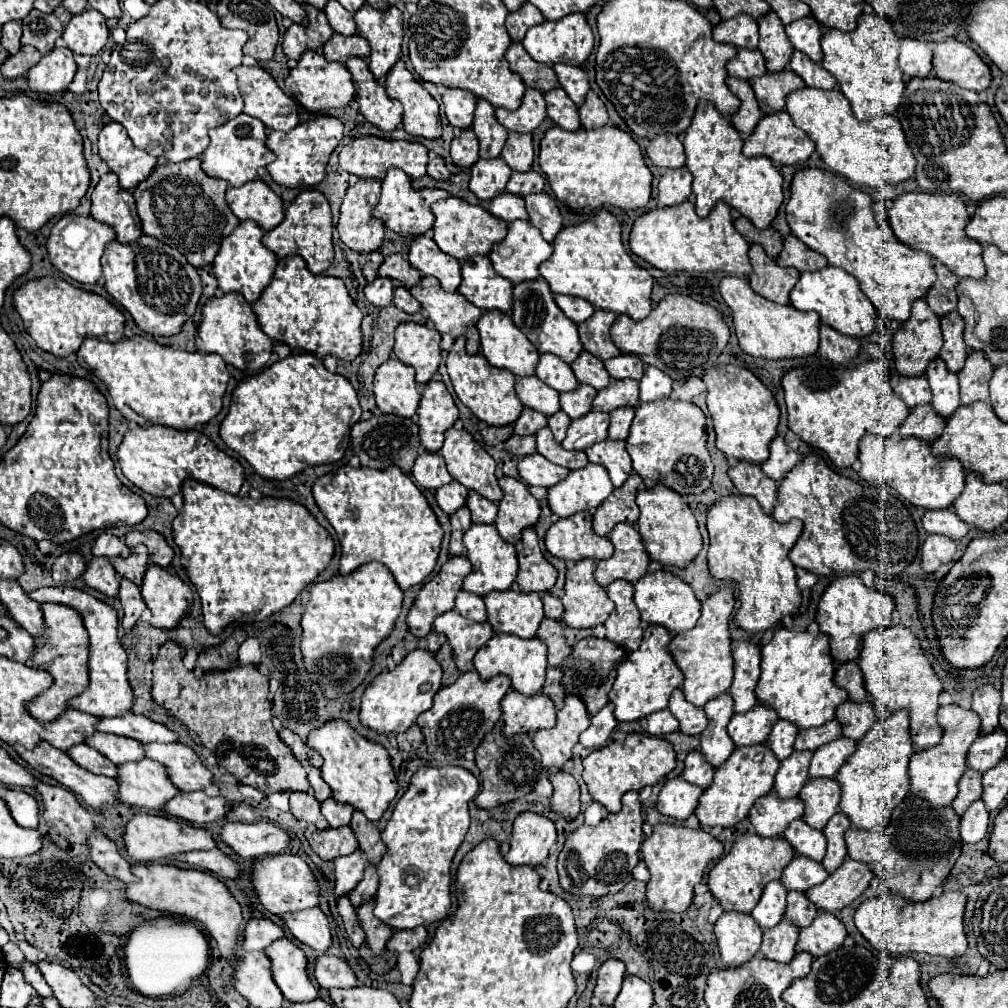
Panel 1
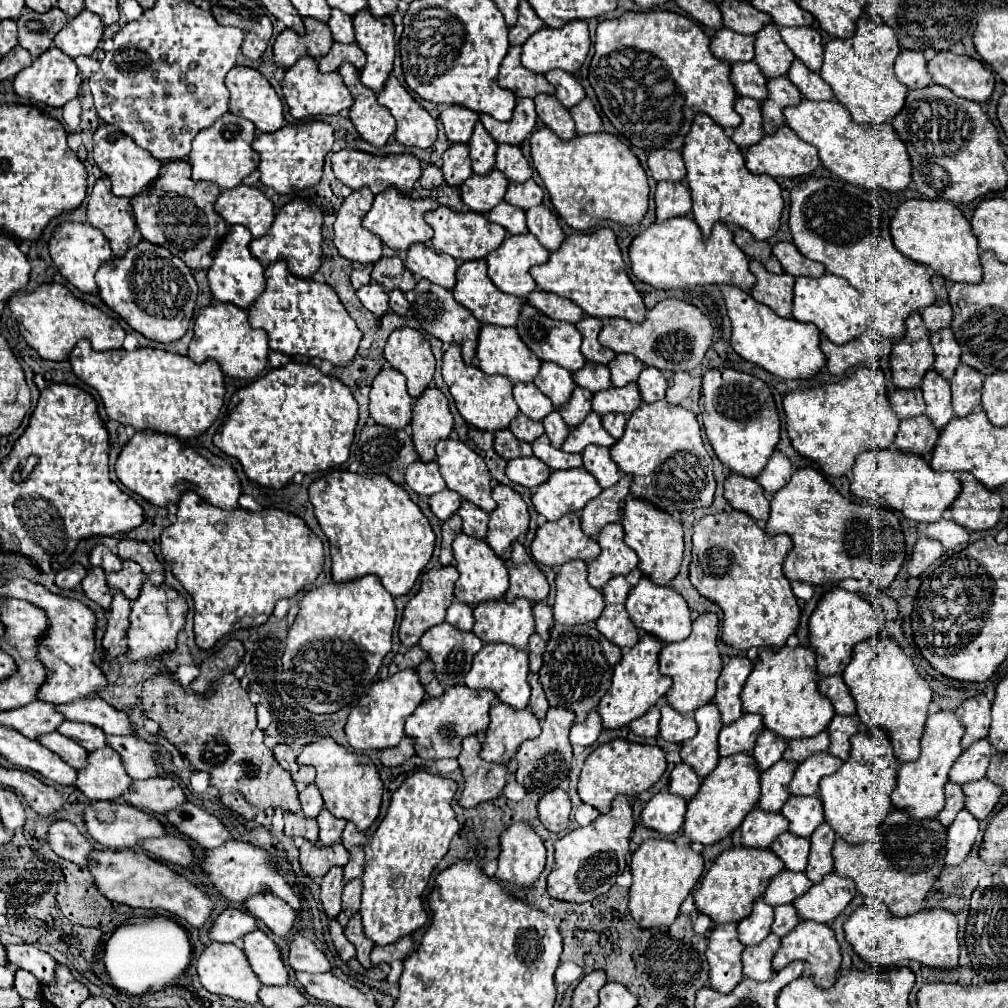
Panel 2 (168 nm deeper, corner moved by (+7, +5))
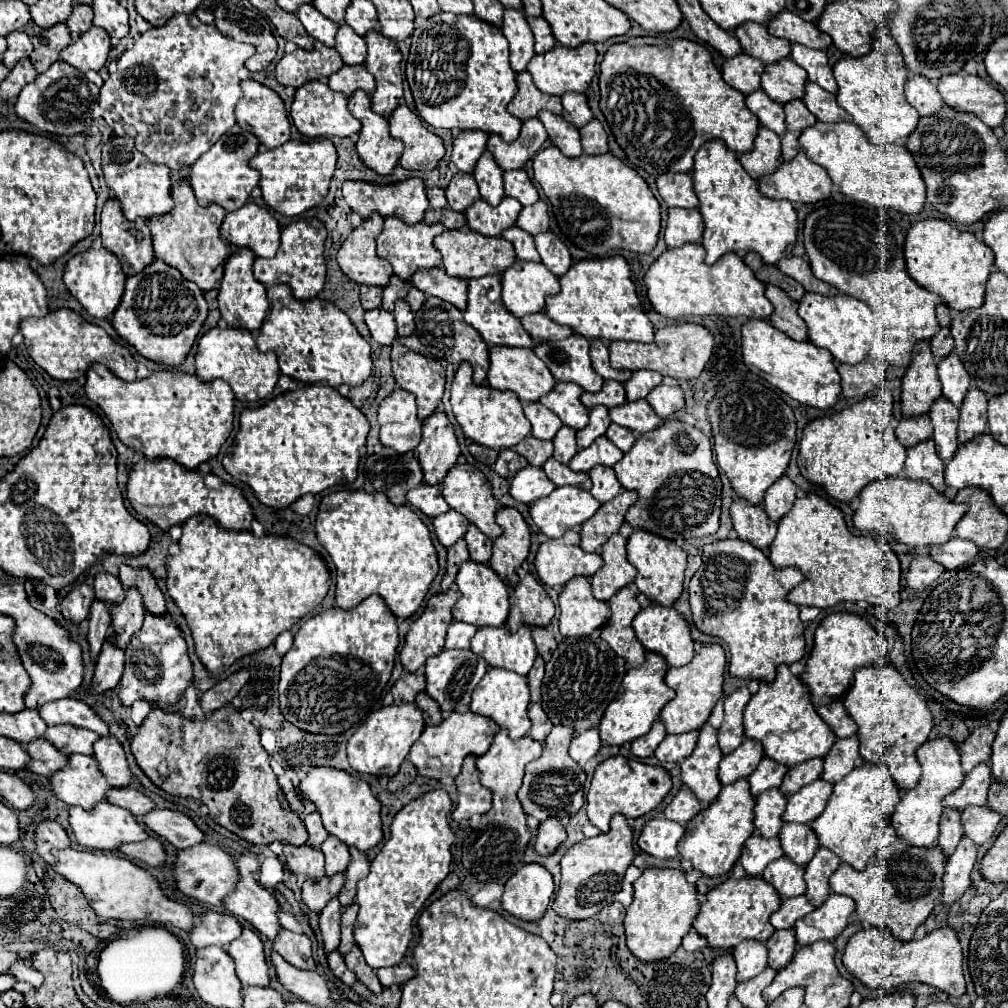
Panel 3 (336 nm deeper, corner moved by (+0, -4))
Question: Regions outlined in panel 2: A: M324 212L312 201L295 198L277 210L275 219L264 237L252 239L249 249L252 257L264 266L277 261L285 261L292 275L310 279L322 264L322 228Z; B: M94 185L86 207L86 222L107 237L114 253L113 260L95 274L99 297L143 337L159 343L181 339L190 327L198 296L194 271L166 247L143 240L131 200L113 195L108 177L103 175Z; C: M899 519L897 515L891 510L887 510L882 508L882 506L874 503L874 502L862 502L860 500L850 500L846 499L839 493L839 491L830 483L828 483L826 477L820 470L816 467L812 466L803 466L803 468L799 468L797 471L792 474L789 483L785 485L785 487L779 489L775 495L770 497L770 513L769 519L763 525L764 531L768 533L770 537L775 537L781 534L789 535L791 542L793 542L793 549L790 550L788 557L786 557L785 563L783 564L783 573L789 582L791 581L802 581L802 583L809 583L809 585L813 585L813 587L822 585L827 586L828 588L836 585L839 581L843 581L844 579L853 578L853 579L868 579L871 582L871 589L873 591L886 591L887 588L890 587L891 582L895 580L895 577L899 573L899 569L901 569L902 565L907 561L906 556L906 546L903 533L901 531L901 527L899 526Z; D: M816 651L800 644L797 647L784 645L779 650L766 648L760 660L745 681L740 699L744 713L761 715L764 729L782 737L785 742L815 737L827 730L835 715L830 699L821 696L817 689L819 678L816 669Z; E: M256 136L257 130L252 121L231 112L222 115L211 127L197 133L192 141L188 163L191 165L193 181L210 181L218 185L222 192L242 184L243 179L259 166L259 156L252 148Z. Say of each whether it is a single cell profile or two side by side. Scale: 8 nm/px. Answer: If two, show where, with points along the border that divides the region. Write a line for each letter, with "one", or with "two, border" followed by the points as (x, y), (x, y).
A: one
B: two, border (142, 240), (134, 244), (122, 256), (114, 257)
C: one
D: one
E: one

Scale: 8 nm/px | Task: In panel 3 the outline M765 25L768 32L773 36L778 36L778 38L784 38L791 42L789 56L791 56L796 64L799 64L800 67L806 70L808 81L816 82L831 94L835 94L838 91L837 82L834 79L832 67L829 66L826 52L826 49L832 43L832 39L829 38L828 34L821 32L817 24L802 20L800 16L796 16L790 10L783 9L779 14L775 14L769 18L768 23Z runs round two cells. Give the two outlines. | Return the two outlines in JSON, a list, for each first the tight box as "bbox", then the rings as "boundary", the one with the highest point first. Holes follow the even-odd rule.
[{"bbox":[768,9,832,50],"boundary":[[[783,9],[779,14],[768,19],[768,32],[791,43],[802,44],[815,50],[825,50],[832,43],[828,34],[821,32],[817,24],[802,20],[800,16]]]},{"bbox":[789,43,838,94],"boundary":[[[791,43],[789,56],[806,70],[808,81],[816,82],[831,94],[838,91],[837,82],[834,79],[832,67],[829,66],[825,50],[815,50],[802,44]]]}]

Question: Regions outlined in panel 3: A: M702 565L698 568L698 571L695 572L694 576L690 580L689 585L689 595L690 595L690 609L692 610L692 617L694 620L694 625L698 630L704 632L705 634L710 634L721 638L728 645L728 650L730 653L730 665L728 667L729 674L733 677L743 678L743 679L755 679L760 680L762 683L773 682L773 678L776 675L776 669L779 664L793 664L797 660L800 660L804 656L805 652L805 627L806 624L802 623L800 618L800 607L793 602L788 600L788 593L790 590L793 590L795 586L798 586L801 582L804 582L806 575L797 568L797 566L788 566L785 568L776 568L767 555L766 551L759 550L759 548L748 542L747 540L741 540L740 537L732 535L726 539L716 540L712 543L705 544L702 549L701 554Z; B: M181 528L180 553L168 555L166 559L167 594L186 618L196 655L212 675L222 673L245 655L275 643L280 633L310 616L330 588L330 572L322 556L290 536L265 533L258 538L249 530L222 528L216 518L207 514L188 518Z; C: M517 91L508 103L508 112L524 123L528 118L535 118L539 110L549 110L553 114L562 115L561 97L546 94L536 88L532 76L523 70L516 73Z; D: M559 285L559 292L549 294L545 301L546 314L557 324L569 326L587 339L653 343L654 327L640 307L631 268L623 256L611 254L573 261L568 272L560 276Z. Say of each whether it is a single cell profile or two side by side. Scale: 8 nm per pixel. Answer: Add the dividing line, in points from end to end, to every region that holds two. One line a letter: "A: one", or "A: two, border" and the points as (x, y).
A: one
B: one
C: one
D: one

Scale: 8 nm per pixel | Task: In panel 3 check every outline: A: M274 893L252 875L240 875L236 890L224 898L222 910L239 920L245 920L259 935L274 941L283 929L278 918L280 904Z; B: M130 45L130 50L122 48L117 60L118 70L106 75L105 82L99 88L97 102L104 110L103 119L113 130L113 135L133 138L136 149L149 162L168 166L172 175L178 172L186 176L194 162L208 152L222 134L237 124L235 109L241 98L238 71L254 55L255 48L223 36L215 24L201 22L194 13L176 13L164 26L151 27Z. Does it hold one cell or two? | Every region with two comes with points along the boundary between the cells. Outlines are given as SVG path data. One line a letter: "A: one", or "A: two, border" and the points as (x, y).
A: one
B: one

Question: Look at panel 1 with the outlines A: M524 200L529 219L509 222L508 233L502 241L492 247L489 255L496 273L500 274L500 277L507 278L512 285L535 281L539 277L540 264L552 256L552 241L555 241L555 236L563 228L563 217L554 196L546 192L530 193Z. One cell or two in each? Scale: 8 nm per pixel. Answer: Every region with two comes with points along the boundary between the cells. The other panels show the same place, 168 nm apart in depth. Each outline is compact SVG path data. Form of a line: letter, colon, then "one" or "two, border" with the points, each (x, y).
A: two, border (529, 219), (541, 235), (551, 243)

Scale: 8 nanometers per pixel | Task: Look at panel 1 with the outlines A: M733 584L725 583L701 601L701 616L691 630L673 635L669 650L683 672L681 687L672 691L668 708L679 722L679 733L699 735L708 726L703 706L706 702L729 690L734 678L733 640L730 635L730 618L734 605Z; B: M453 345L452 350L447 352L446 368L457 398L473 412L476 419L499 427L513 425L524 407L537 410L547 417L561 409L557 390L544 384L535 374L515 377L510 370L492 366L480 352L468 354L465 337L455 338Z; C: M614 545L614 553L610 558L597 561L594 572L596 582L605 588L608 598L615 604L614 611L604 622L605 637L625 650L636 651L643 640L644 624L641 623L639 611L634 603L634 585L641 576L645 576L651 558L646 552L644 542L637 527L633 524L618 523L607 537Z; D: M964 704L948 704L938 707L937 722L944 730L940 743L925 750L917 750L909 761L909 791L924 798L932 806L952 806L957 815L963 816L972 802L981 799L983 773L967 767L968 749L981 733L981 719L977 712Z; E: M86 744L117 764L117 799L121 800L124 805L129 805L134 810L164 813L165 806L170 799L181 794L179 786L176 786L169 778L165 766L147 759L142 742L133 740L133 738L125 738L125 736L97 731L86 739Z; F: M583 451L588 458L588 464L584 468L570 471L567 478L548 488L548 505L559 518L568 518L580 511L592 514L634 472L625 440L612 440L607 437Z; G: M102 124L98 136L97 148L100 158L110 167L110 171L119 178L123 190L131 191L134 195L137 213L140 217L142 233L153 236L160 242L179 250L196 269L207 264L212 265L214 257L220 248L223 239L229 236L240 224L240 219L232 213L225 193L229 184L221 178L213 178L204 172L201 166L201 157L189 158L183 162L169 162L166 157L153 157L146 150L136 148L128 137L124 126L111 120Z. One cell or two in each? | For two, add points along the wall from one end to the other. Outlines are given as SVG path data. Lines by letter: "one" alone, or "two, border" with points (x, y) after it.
A: two, border (681, 686), (684, 696), (692, 704), (702, 707)
B: two, border (515, 377), (514, 391), (516, 397), (524, 406)
C: two, border (633, 585), (626, 579), (616, 579), (605, 589)
D: two, border (967, 767), (957, 782), (957, 793), (951, 805)
E: two, border (146, 759), (127, 761), (117, 765)
F: two, border (588, 461), (600, 464), (606, 470), (609, 480), (615, 487)
G: two, border (157, 159), (148, 175), (132, 191)

